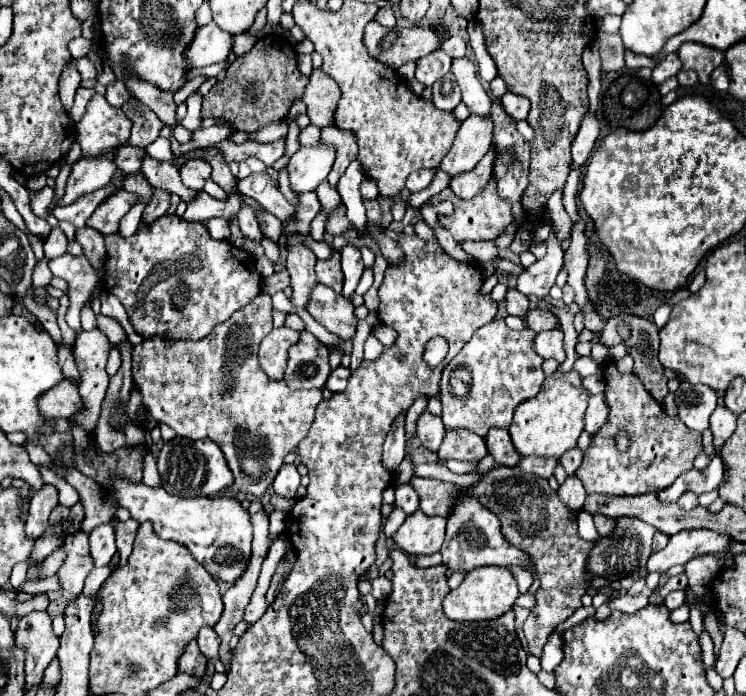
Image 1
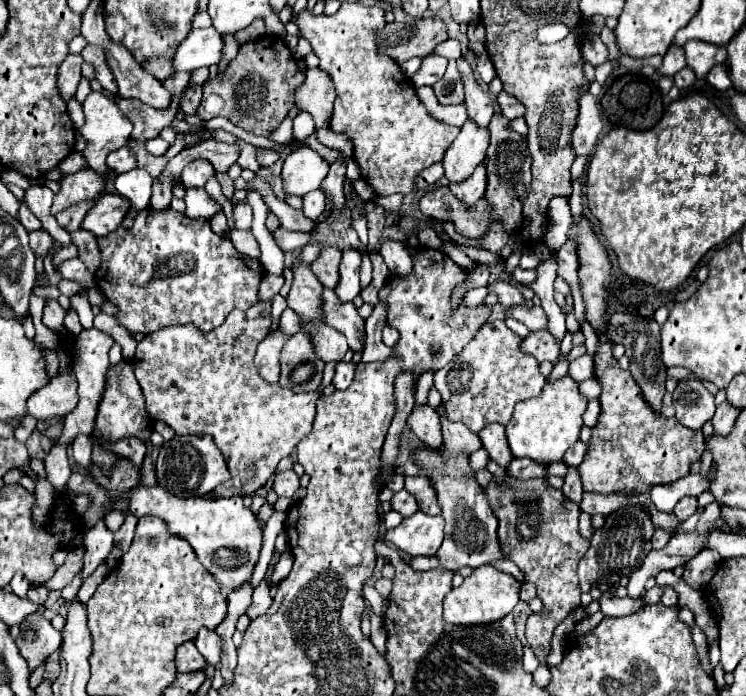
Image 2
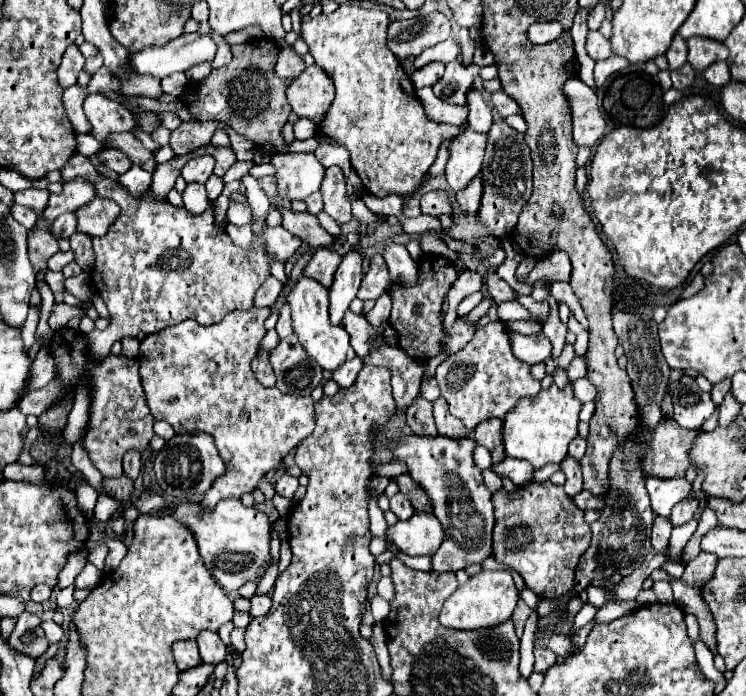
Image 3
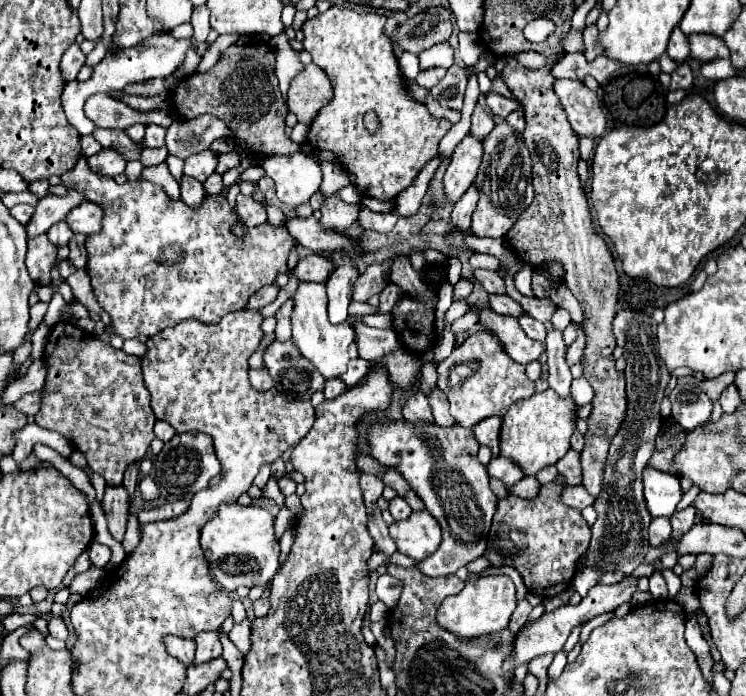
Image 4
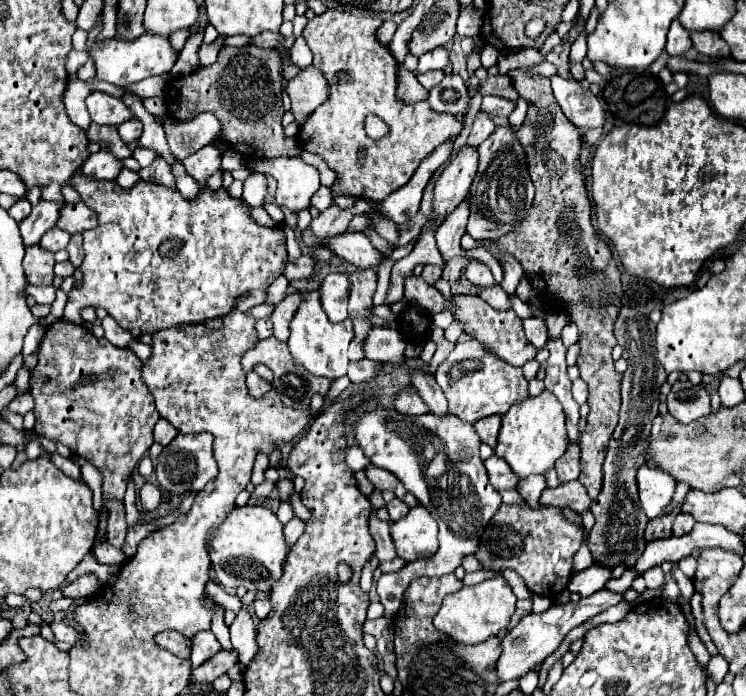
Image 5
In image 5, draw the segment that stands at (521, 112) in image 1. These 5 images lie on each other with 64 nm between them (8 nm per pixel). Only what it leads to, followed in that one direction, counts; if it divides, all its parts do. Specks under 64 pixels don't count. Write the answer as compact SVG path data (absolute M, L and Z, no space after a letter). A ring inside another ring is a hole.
M484 96L480 112L482 114L494 114L494 116L508 116L516 108L514 102L498 96Z

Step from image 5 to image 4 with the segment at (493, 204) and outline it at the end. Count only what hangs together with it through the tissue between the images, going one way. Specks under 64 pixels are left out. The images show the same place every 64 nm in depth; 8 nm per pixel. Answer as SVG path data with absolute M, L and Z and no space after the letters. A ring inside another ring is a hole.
M506 122L496 124L494 130L482 140L482 146L484 156L474 180L476 188L480 188L480 200L476 204L476 212L472 214L470 232L478 238L502 238L520 218L520 212L524 212L524 208L528 208L534 200L530 152L528 148L524 148L520 132L510 128Z

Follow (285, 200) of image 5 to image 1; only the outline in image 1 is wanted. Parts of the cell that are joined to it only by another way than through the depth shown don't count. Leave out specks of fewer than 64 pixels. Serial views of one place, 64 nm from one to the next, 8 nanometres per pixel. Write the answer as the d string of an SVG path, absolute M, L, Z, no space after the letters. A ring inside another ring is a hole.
M320 144L316 148L300 148L288 160L288 178L290 188L294 192L310 192L316 190L322 180L326 180L336 158L336 150Z

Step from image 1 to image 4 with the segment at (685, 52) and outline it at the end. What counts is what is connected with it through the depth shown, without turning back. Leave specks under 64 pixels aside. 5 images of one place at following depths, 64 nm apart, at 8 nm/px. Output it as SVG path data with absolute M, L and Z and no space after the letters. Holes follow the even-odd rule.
M692 34L688 36L690 40L690 54L702 62L716 60L716 58L728 58L730 50L724 44L722 38L718 36L708 36L708 34Z

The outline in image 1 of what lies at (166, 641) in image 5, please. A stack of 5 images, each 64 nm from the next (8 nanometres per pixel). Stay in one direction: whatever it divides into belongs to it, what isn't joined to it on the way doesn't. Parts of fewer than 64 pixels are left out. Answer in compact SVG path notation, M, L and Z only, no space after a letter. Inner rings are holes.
M192 640L192 642L186 646L186 650L184 650L184 654L180 656L180 660L178 660L178 670L202 678L202 676L204 676L204 670L206 670L206 662L208 662L208 660L198 652L196 640Z

